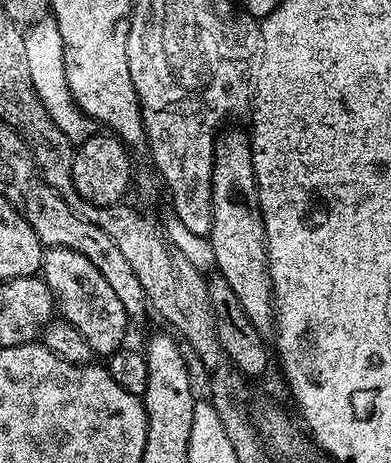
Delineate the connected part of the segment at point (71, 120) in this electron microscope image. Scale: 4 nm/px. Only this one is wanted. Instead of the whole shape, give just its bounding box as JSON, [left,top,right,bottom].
[24,17,91,145]

